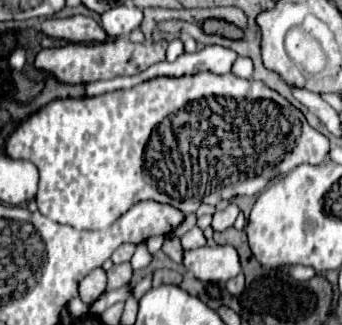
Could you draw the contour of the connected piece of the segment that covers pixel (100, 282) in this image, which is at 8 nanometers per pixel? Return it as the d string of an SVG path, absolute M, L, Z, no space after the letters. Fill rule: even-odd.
M101 268L91 270L79 284L79 296L85 304L91 304L93 300L97 300L107 288L107 276Z

